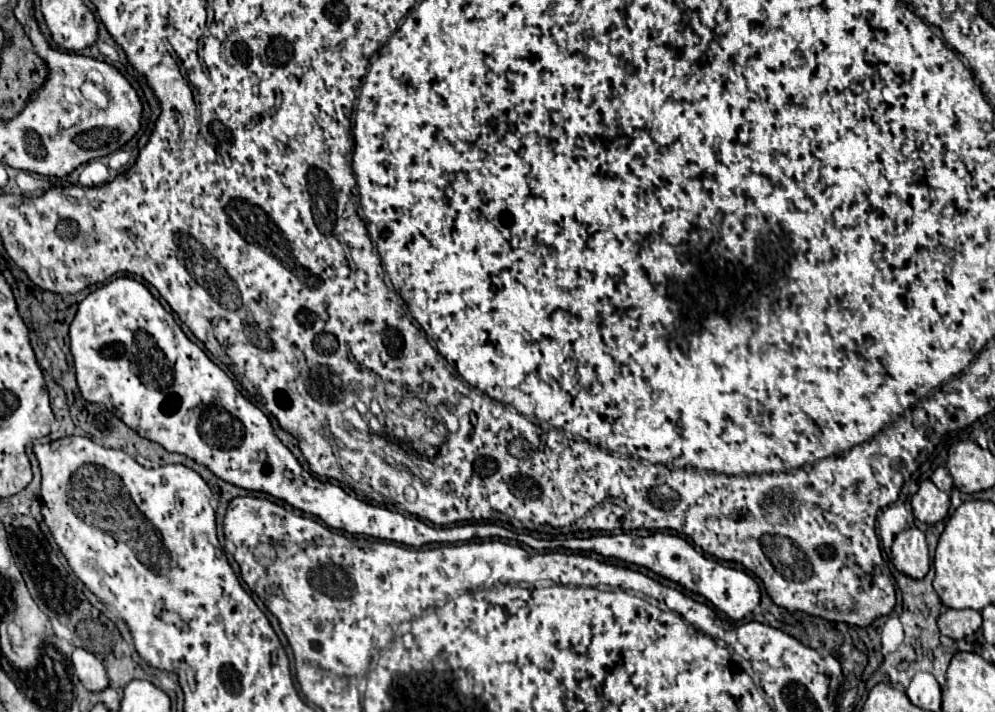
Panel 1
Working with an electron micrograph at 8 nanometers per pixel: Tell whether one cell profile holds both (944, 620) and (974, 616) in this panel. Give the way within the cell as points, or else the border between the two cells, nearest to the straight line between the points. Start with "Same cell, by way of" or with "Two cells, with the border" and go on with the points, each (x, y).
Same cell, by way of (950, 618)

